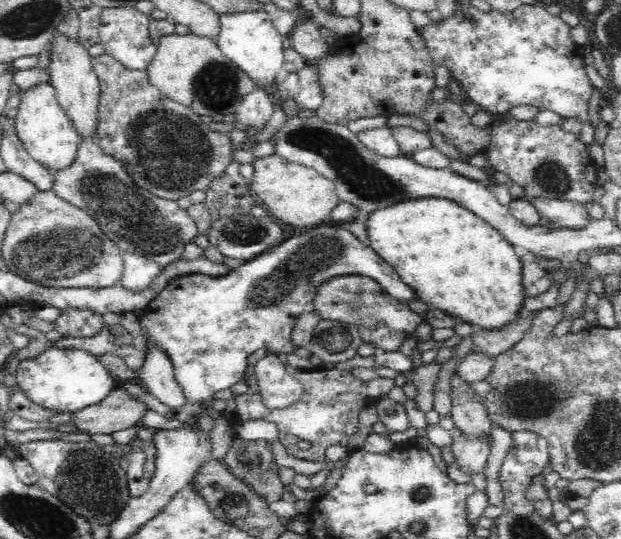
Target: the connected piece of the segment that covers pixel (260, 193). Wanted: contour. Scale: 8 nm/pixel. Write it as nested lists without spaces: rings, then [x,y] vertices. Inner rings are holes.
[[[278,153],[270,154],[270,156],[264,156],[264,158],[260,159],[256,158],[252,162],[252,166],[254,174],[249,186],[258,204],[264,206],[268,214],[282,224],[298,226],[301,230],[320,225],[341,201],[338,198],[335,184],[329,178],[322,176],[315,168],[308,168],[302,166],[302,164],[286,160]]]

